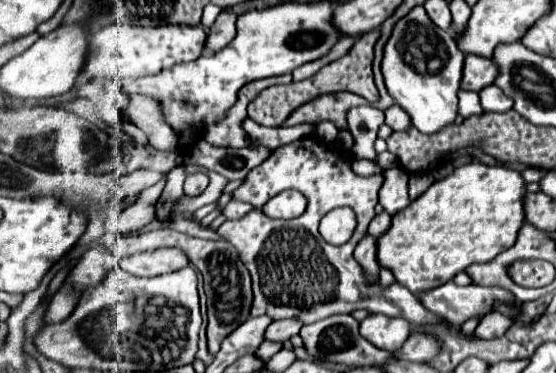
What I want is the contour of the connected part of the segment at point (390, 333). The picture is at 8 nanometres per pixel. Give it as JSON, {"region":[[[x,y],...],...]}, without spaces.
{"region":[[[369,315],[361,321],[361,335],[375,347],[381,347],[387,351],[397,351],[405,343],[409,333],[411,333],[411,327],[401,317]]]}

